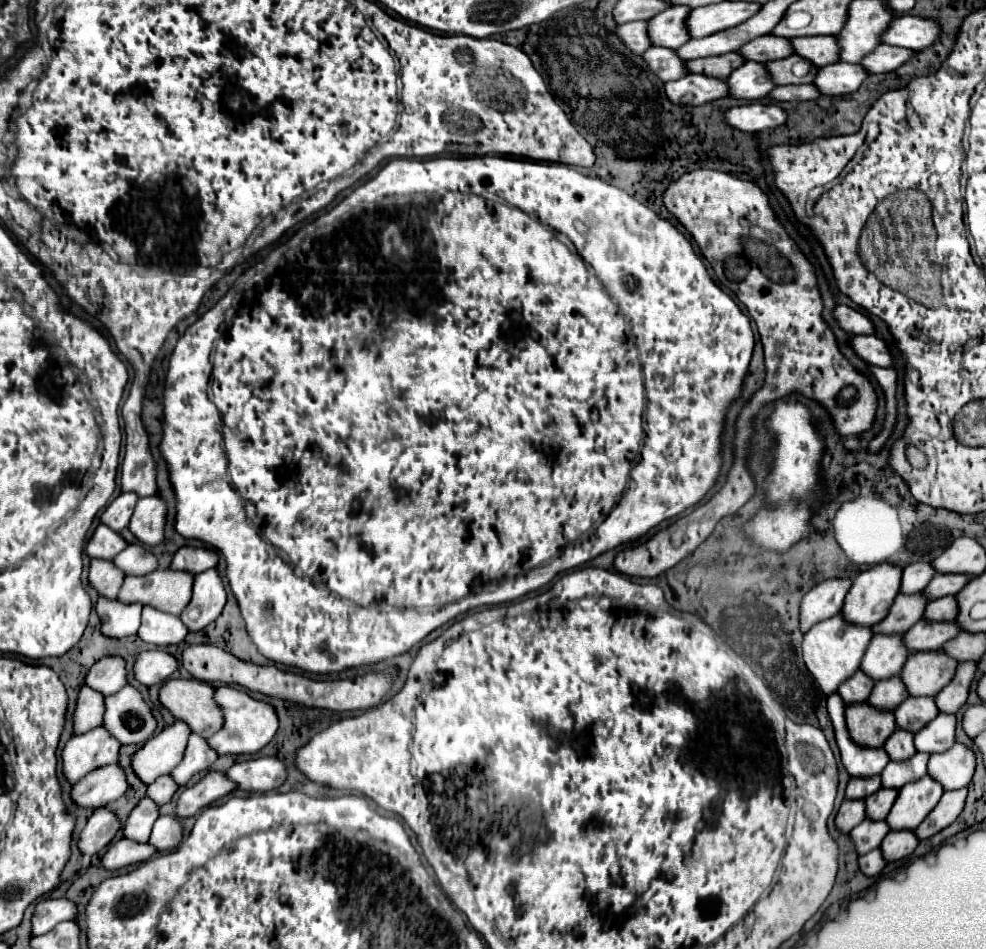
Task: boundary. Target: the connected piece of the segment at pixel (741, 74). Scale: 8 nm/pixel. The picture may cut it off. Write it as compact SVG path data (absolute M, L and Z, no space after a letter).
M745 62L745 66L739 66L739 70L735 70L727 82L729 96L743 100L759 100L775 88L767 66L761 62Z

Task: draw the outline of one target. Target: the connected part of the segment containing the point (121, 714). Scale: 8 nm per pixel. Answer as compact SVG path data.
M131 684L121 688L117 694L107 696L105 708L103 724L123 744L145 744L157 728L151 708L141 692Z

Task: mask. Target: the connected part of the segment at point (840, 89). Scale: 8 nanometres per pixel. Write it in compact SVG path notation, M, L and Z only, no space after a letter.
M837 62L821 68L821 74L817 74L815 86L825 96L837 96L837 94L853 94L861 88L861 84L869 78L869 72L861 64L849 64L849 62Z

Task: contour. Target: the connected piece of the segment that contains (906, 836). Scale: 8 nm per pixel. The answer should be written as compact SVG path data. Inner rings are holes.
M891 830L881 842L881 852L885 860L895 862L909 856L917 848L917 844L919 844L919 838L915 836L913 830Z

